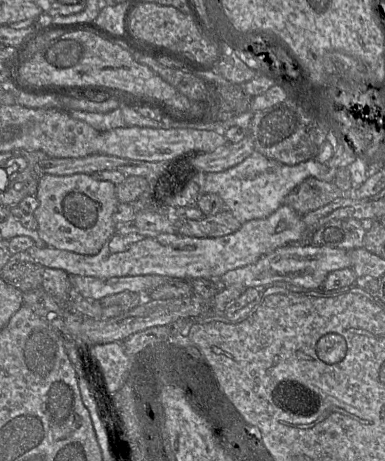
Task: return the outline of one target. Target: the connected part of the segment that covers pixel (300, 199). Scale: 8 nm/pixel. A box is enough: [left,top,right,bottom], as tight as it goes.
[283,177,345,216]

